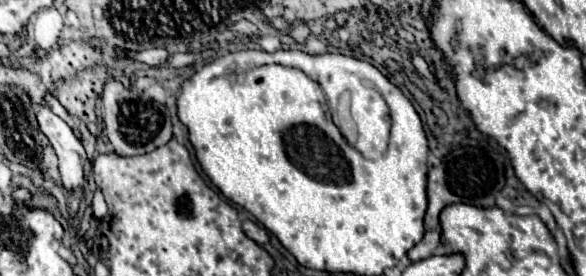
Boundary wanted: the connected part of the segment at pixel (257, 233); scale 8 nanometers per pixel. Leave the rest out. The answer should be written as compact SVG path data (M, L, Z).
M246 220L246 222L242 224L242 228L244 228L246 236L248 236L248 238L252 238L254 242L258 242L258 244L266 244L266 242L270 240L270 236L268 236L266 228L264 228L264 226L260 226L260 224L256 224L256 222L252 222L252 220Z

